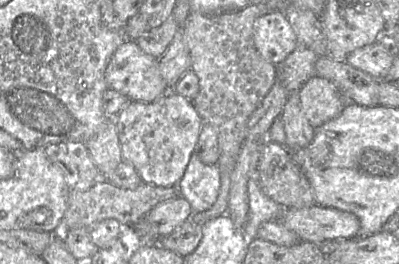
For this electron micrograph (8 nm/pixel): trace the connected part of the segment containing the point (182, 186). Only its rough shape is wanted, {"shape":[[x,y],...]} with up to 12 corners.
{"shape":[[194,152],[177,184],[193,212],[212,207],[221,187],[217,164]]}

